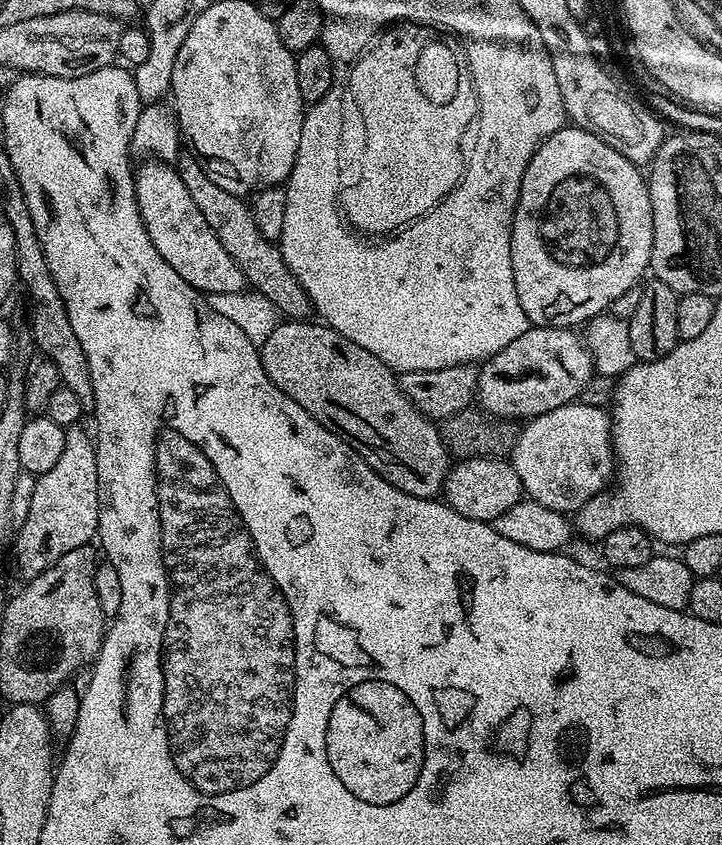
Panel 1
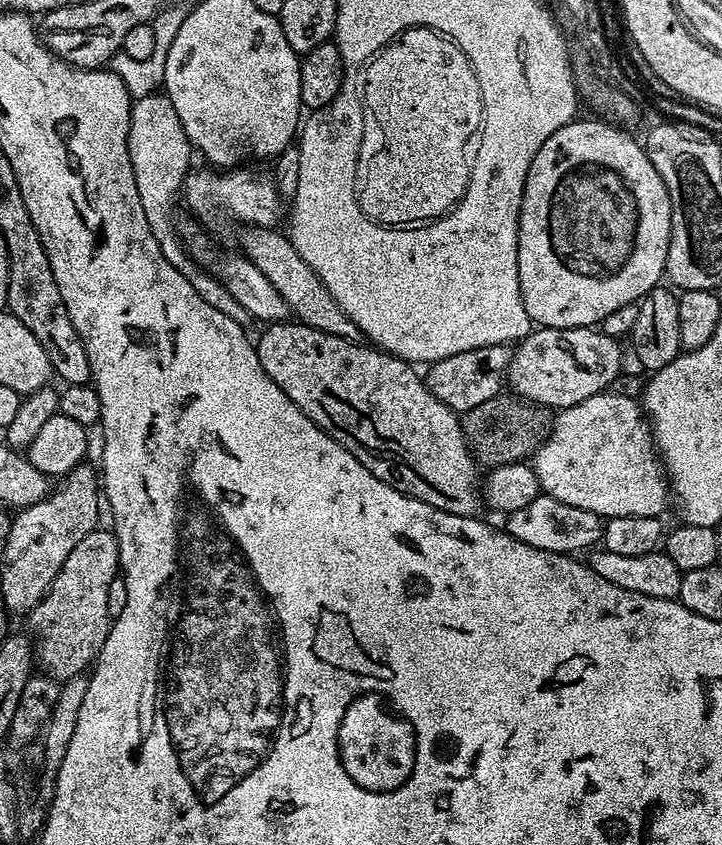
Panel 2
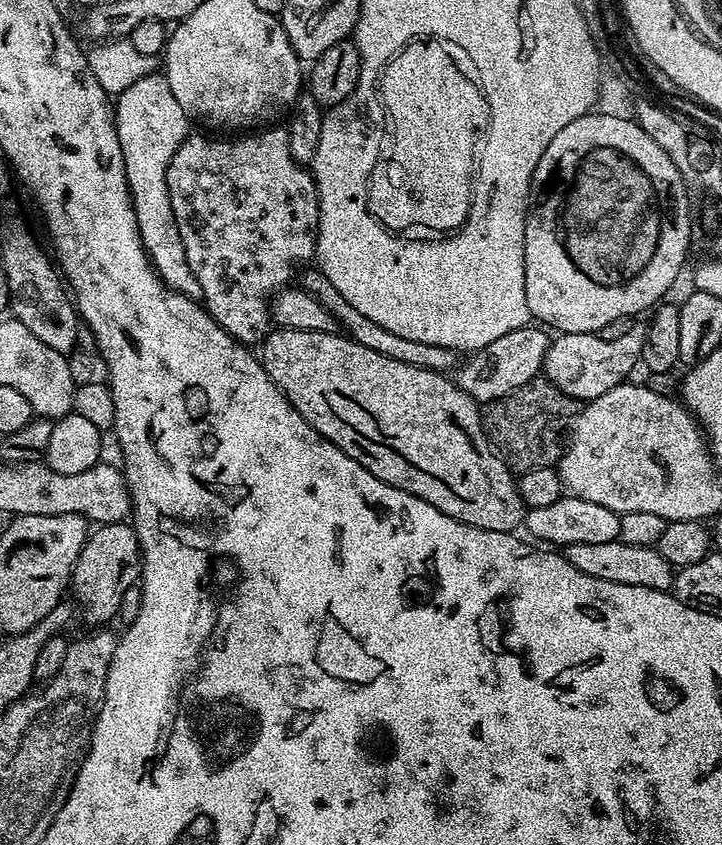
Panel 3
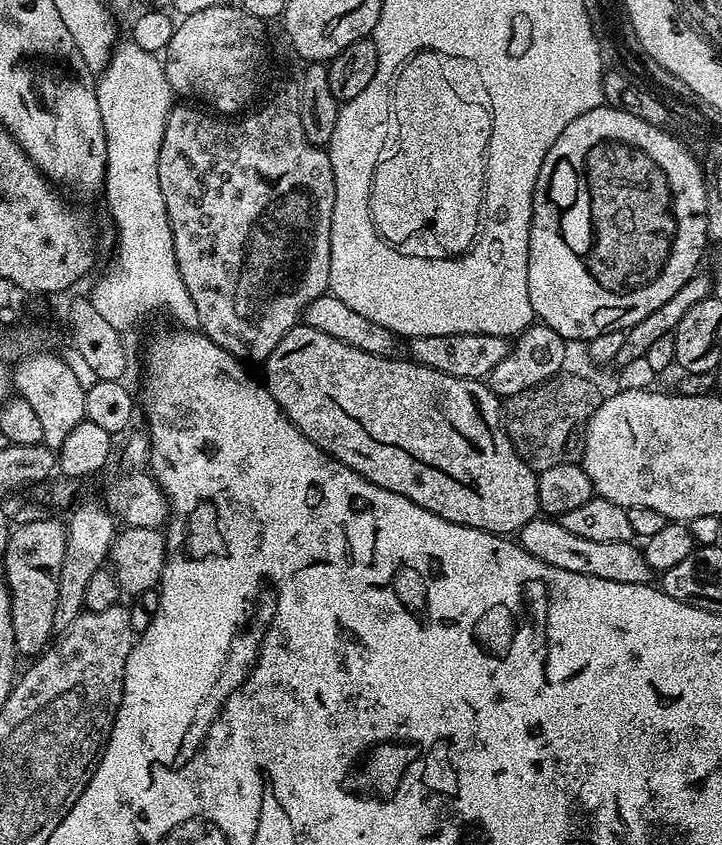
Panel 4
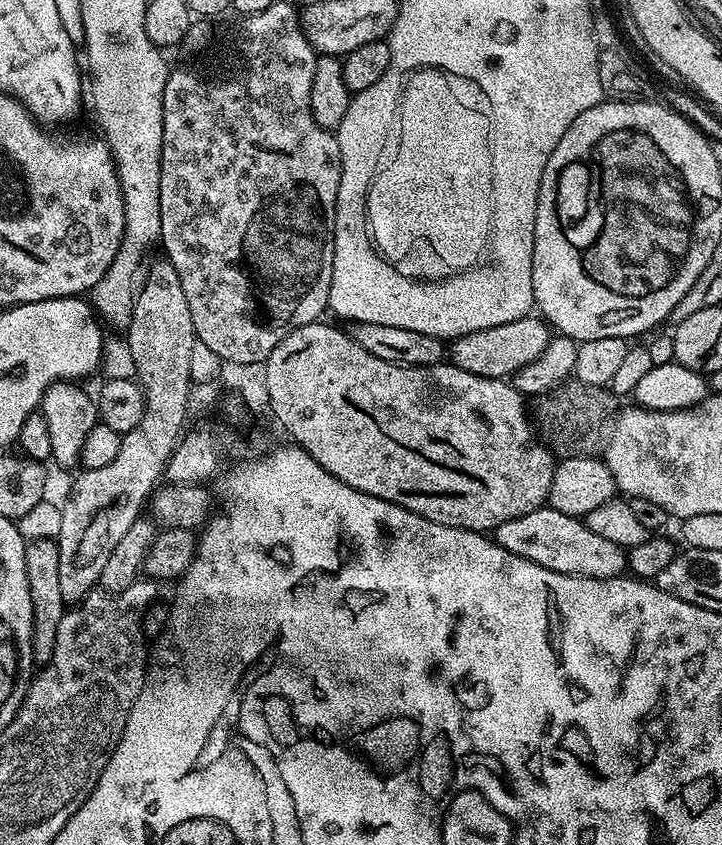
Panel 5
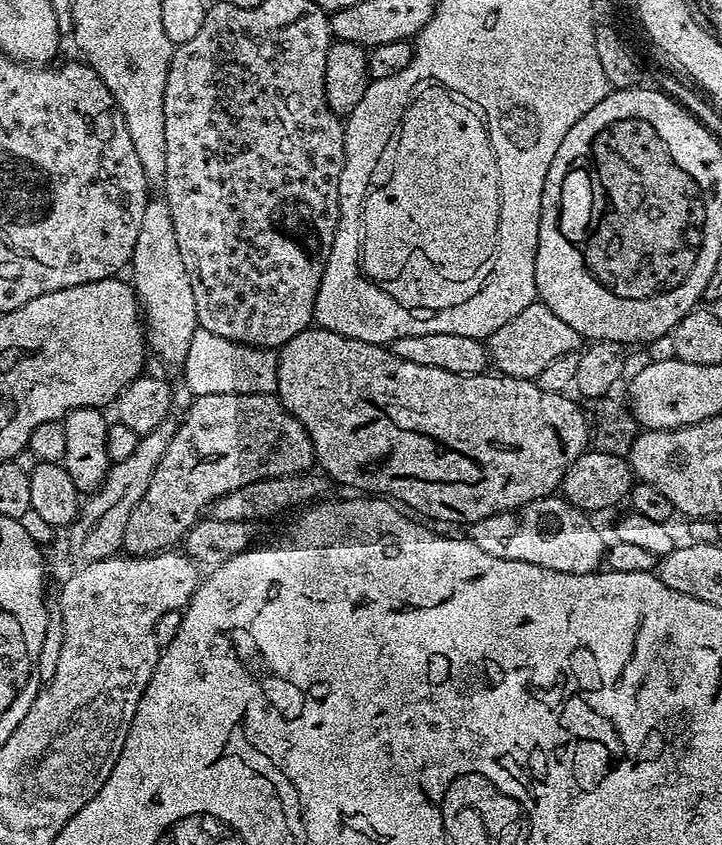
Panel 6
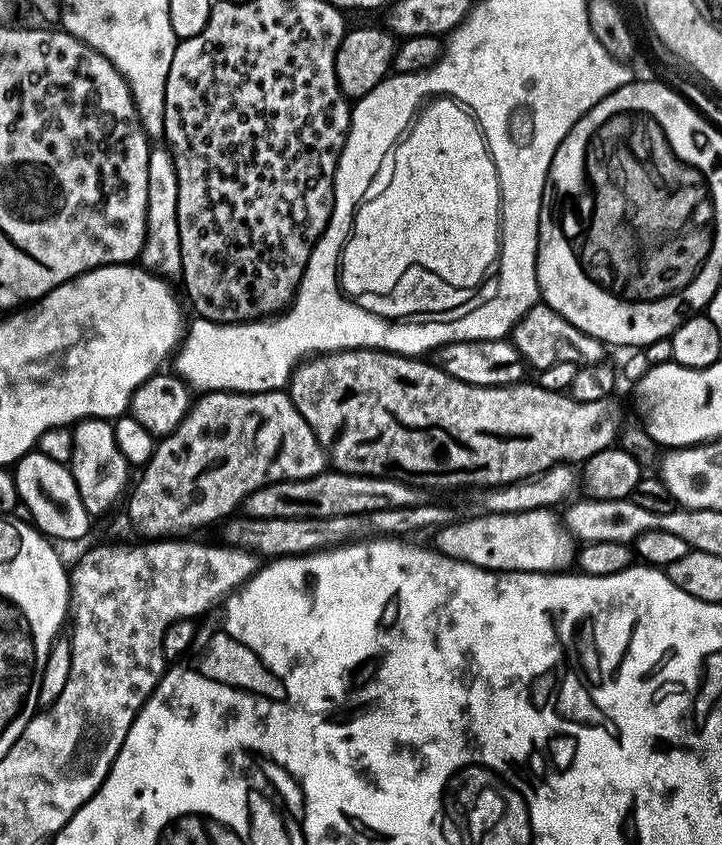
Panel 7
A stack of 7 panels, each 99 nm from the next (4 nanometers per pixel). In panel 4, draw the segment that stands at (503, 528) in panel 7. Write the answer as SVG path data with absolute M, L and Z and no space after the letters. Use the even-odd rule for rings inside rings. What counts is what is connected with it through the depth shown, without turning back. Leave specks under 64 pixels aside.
M537 518L526 522L518 533L518 542L534 558L542 558L550 566L558 566L558 570L570 570L574 574L586 574L594 578L606 578L610 582L626 582L627 584L646 584L653 579L652 567L639 547L632 542L590 542L590 538L578 538L578 534L570 534L566 526L560 524L556 518Z

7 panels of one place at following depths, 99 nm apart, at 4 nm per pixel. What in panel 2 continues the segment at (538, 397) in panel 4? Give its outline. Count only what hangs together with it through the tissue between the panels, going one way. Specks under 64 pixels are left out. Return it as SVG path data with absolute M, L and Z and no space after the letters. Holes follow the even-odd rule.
M501 394L474 406L474 410L463 413L464 437L468 449L481 465L499 466L518 464L536 455L544 439L552 429L553 413L540 404L521 400L515 394ZM508 395L508 396L507 396Z

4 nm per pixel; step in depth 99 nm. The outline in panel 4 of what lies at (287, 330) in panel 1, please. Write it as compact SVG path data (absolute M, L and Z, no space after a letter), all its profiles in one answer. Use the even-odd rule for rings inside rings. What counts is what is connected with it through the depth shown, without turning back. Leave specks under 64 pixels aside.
M303 322L297 323L296 327L282 338L282 342L274 346L267 360L263 361L262 368L264 368L263 383L270 390L274 402L278 402L280 409L288 416L288 421L298 430L302 430L302 434L306 434L310 442L314 442L338 462L350 466L350 470L354 470L362 478L394 494L402 494L402 498L410 498L410 502L430 510L430 514L438 514L462 526L495 532L498 536L519 533L520 528L526 526L526 522L537 519L540 512L540 482L537 473L516 453L516 447L504 429L501 397L495 396L489 390L487 383L454 378L450 374L442 374L438 370L430 370L426 366L417 364L411 358L366 354L366 350L358 350L358 346L346 346L346 342L338 342L338 338L330 338L330 334L322 334L322 330L314 330Z

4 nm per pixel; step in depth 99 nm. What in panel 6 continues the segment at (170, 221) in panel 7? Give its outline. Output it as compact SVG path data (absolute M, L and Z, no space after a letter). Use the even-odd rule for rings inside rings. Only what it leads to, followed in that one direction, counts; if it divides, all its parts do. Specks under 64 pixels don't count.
M162 198L149 199L146 211L142 213L142 230L138 230L138 243L134 245L134 254L130 265L130 283L136 290L137 301L142 305L142 323L146 329L146 344L165 360L172 364L182 362L186 358L186 350L190 350L190 338L194 338L196 329L196 311L194 310L194 289L190 286L190 278L186 274L186 265L182 262L182 253L178 250L178 242L174 235L174 222L170 222L168 204Z

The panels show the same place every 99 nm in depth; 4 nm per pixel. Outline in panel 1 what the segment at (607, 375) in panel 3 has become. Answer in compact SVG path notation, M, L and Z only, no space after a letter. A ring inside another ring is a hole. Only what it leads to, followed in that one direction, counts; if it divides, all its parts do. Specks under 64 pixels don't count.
M530 326L522 338L498 350L479 365L476 400L483 411L513 422L527 422L558 406L579 401L584 387L594 377L592 355L588 346L572 328Z

